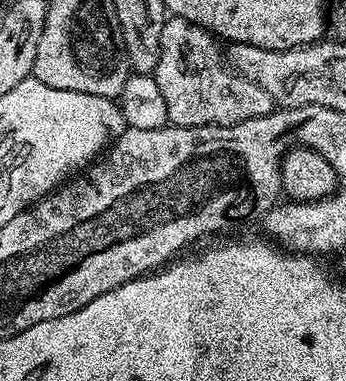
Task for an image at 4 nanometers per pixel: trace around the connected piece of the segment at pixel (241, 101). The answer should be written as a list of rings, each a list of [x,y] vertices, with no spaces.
[[[169,17],[163,22],[159,56],[153,74],[157,89],[161,89],[161,97],[165,97],[167,122],[173,127],[228,127],[253,117],[265,117],[273,109],[269,93],[265,93],[261,85],[255,85],[253,81],[231,70],[225,62],[225,51],[220,40],[188,19]]]

